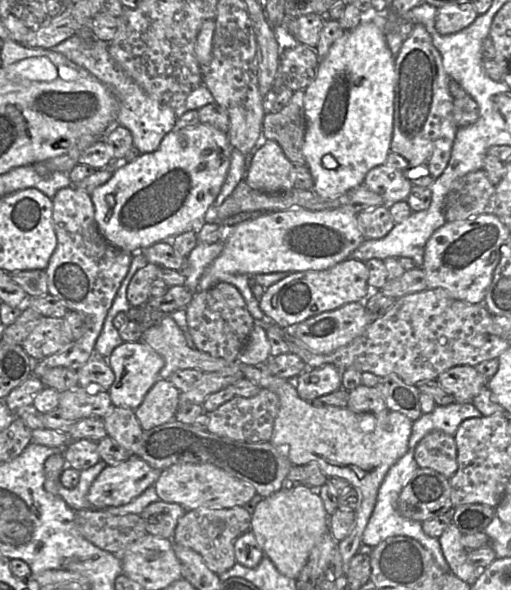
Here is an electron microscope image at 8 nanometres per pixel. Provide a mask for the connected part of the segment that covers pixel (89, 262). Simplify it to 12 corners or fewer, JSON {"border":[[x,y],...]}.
{"border":[[88,194],[52,198],[57,247],[48,294],[86,330],[34,363],[78,370],[133,257],[101,235]]}

